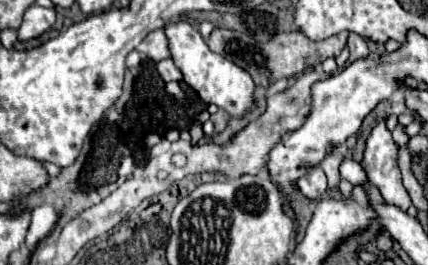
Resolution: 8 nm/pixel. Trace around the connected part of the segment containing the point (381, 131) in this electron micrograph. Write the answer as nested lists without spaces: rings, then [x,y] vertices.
[[[384,121],[374,127],[372,135],[366,141],[362,167],[368,175],[368,181],[380,189],[386,203],[398,205],[404,211],[410,207],[410,197],[402,185],[400,169],[396,163],[396,145]]]

